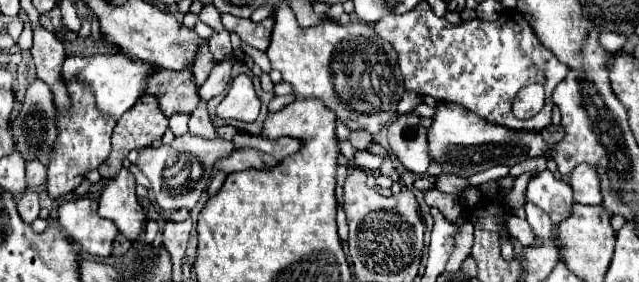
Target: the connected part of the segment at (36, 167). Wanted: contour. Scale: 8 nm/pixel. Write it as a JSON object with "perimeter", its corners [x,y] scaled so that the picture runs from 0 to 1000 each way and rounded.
{"perimeter":[[[47,571],[44,599],[41,599],[41,628],[44,628],[44,663],[63,663],[72,656],[72,592],[63,571]]]}

